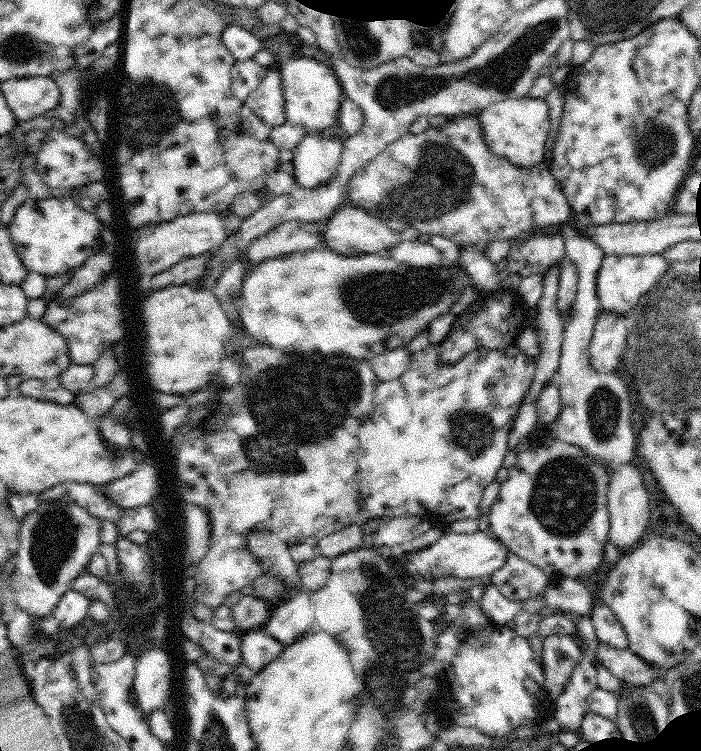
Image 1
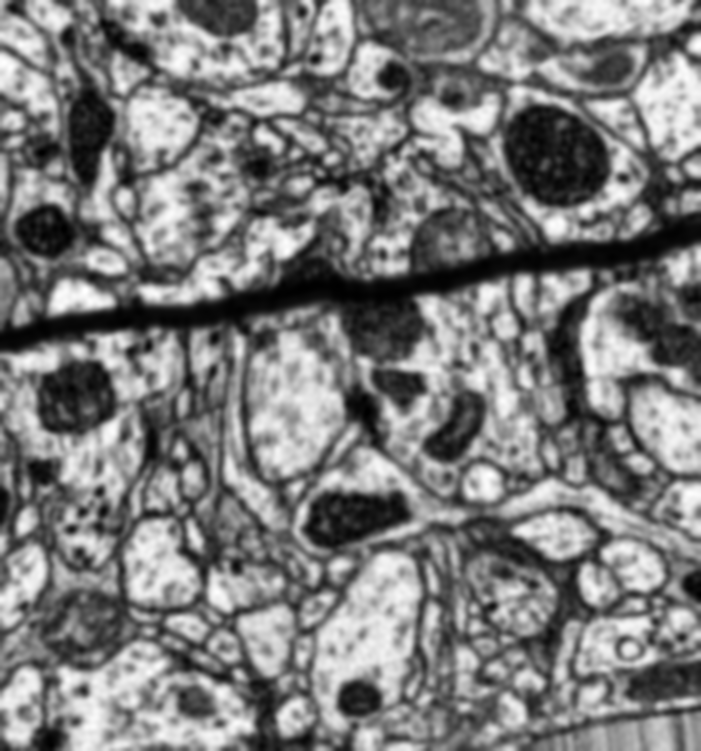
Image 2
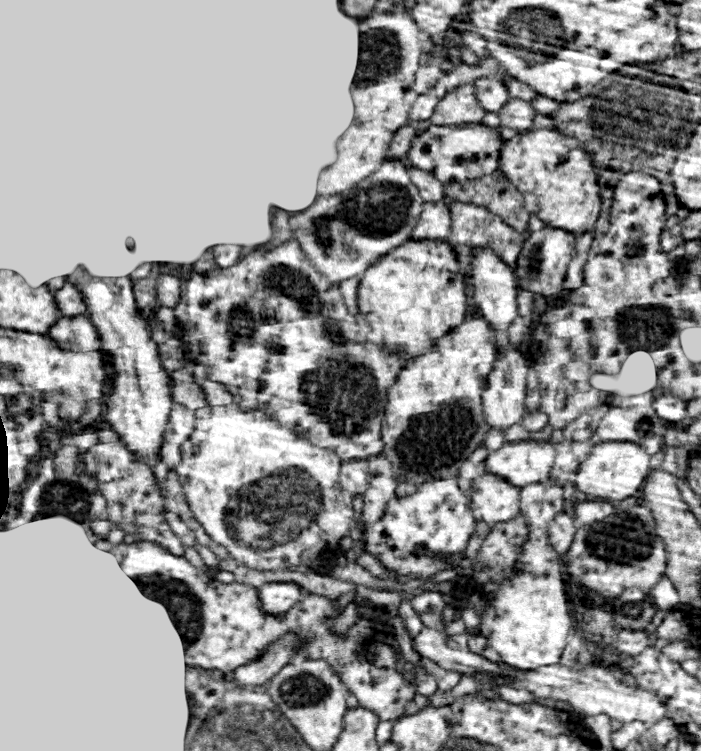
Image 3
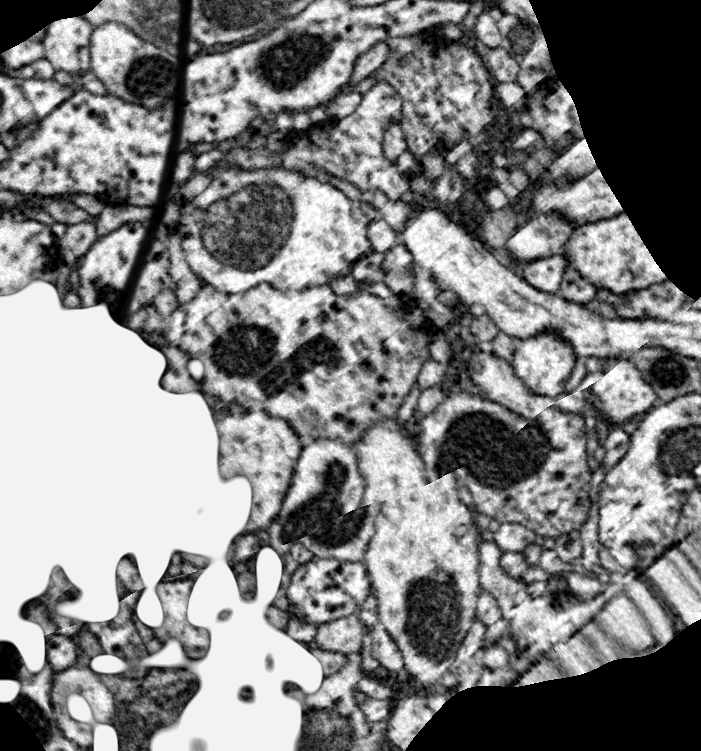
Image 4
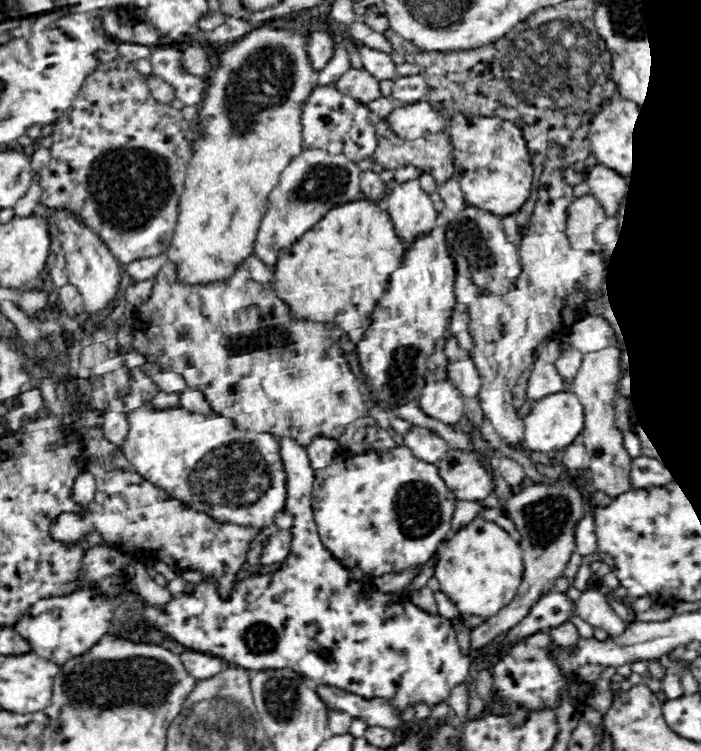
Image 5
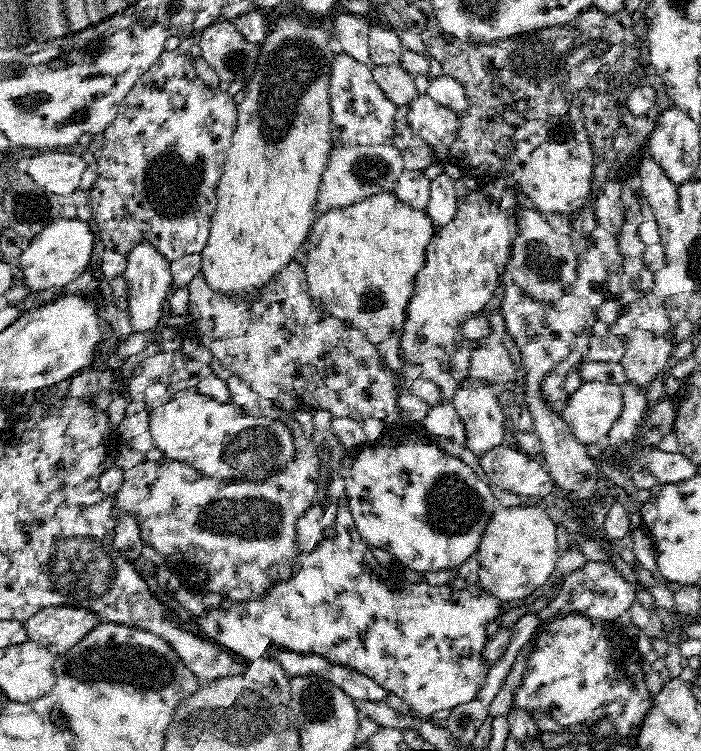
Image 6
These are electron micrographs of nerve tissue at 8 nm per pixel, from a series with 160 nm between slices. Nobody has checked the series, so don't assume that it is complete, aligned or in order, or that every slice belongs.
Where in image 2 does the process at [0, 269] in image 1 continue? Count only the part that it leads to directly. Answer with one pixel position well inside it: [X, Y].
[187, 623]

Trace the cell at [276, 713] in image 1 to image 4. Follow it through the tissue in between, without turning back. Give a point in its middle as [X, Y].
[630, 250]

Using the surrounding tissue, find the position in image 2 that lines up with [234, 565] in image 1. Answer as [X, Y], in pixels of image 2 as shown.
[518, 442]

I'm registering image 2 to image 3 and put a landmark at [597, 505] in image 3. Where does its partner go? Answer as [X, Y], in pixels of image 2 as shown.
[94, 267]

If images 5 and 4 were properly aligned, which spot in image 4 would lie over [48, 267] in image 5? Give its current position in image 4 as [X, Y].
[518, 342]

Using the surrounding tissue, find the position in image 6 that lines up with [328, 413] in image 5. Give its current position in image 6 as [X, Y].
[351, 404]

